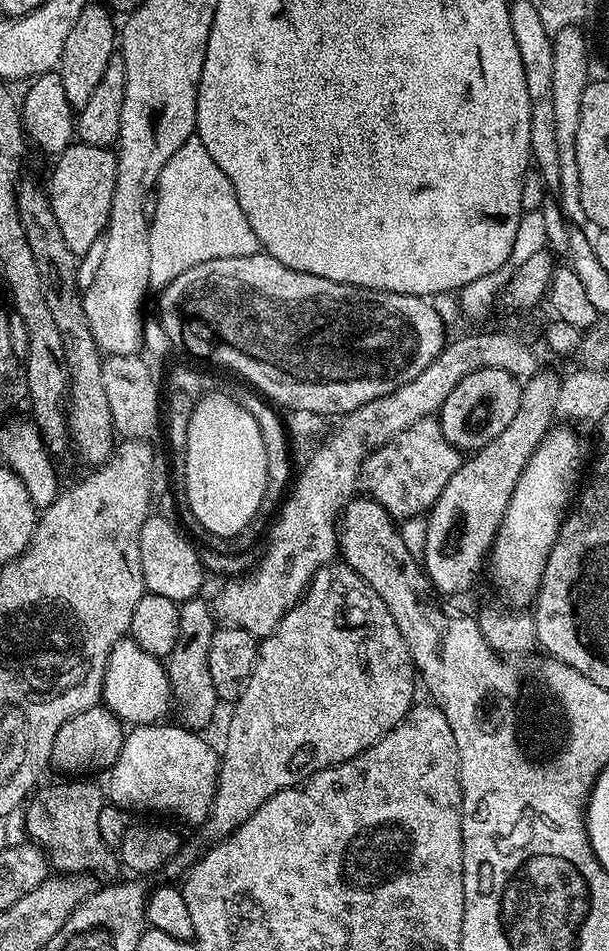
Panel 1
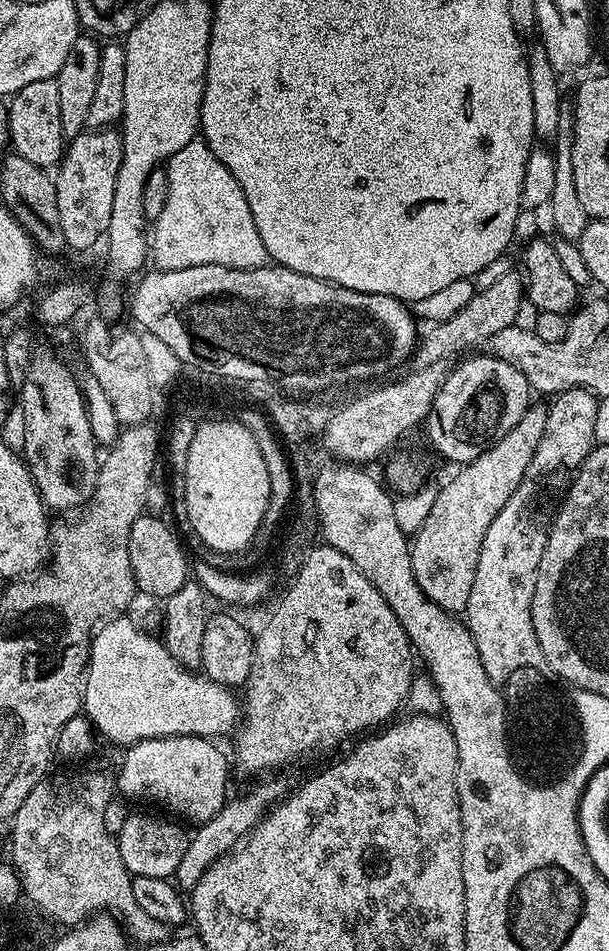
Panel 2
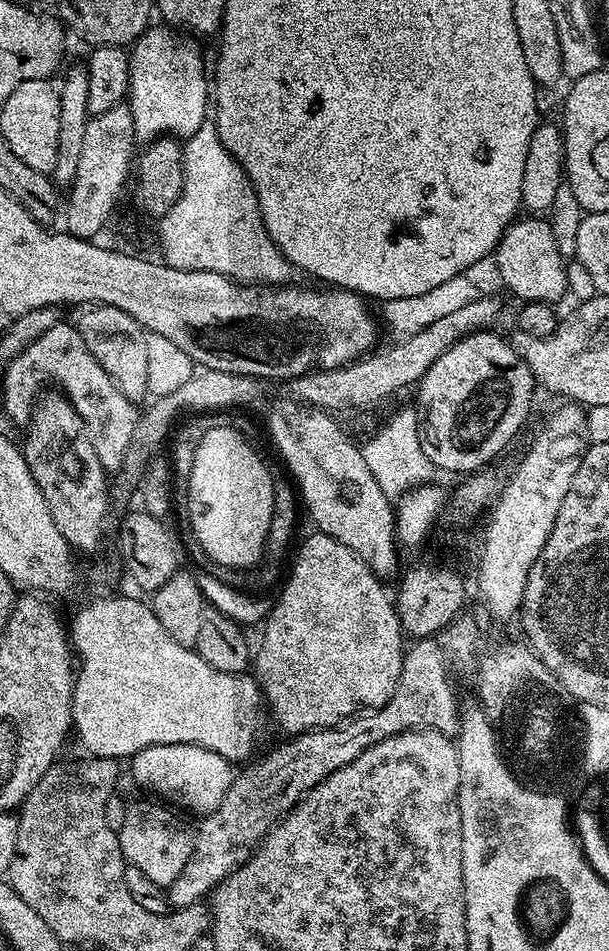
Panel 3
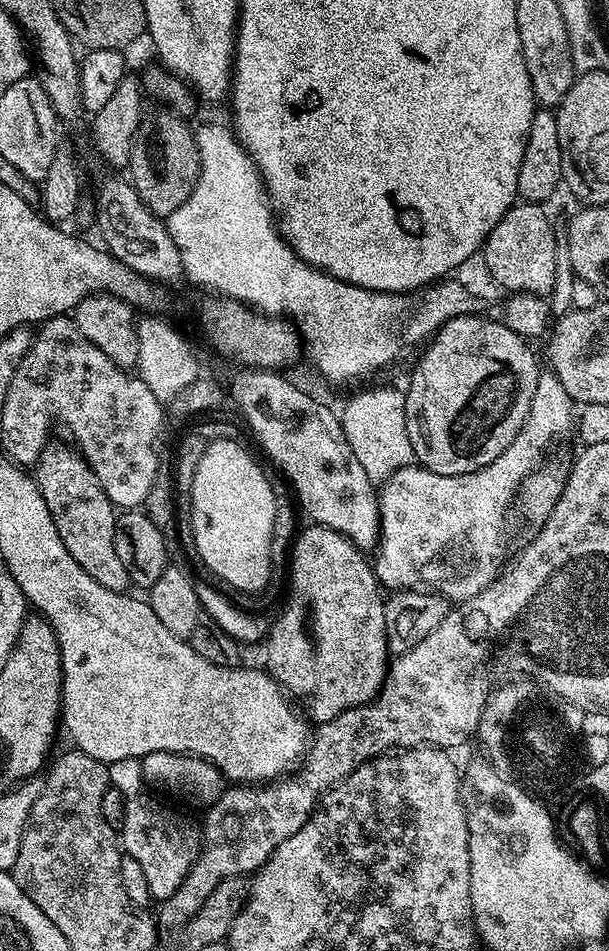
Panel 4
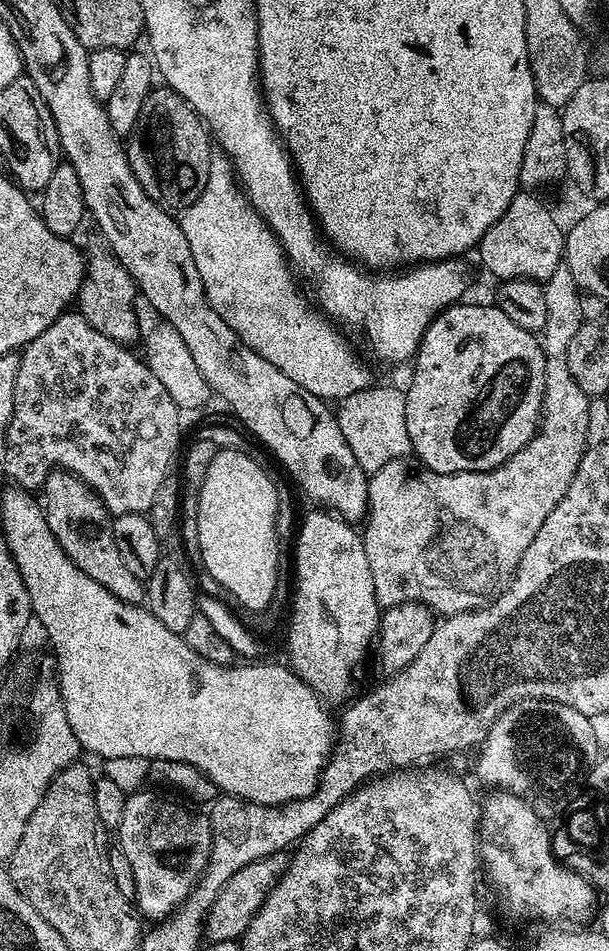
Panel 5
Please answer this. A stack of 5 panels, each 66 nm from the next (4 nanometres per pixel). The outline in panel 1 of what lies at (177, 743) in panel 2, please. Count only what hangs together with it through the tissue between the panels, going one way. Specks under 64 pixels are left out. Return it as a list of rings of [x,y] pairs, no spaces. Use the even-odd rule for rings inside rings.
[[[157,722],[135,725],[125,735],[116,763],[107,773],[106,800],[129,814],[177,812],[196,826],[203,825],[214,802],[220,756],[203,740],[203,735],[179,723]]]

